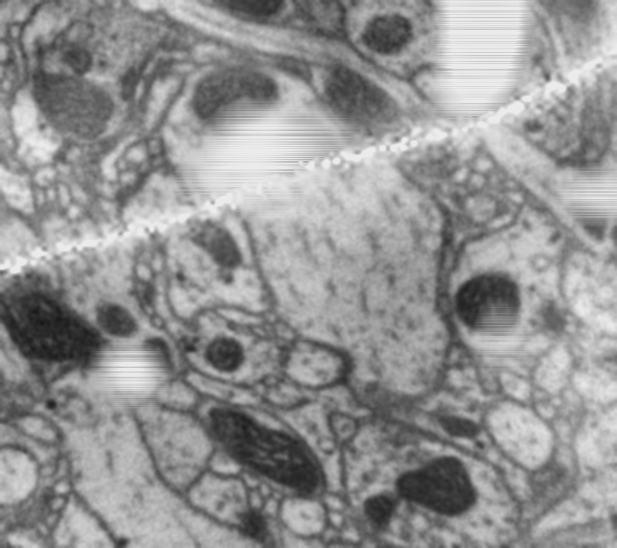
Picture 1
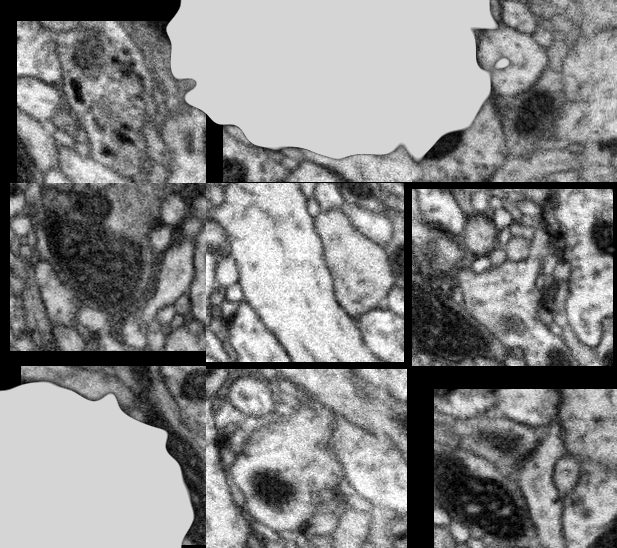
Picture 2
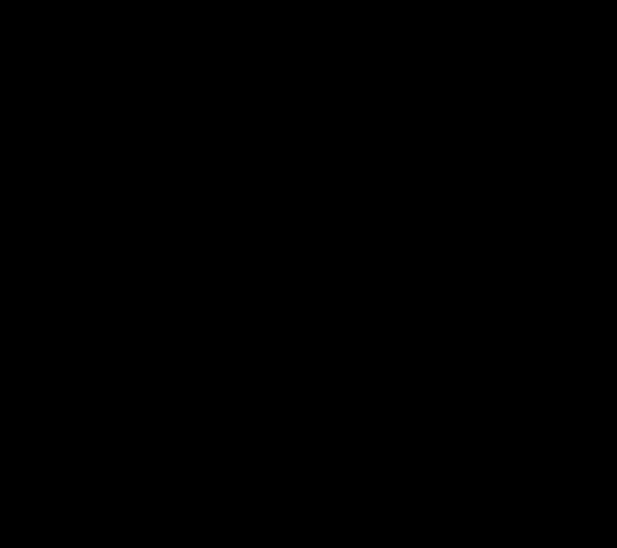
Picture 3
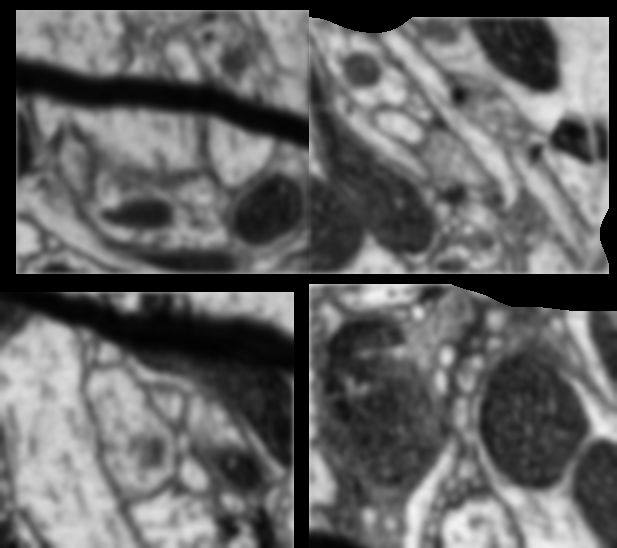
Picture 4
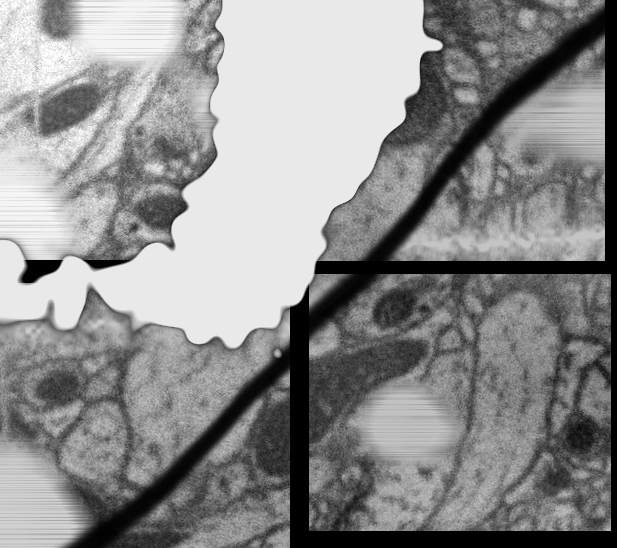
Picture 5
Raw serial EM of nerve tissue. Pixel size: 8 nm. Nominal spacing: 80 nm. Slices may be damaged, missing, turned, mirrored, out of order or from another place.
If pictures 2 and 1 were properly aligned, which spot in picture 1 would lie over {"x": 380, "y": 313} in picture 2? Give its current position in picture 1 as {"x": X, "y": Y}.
{"x": 201, "y": 474}

